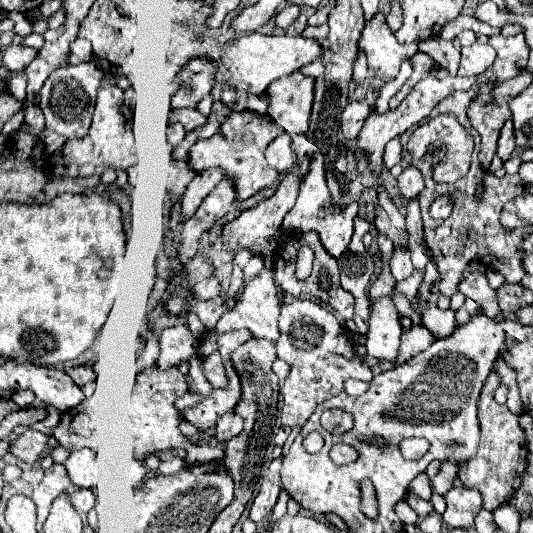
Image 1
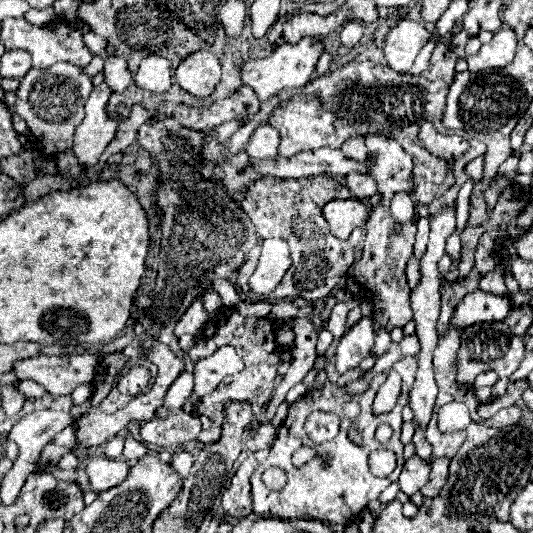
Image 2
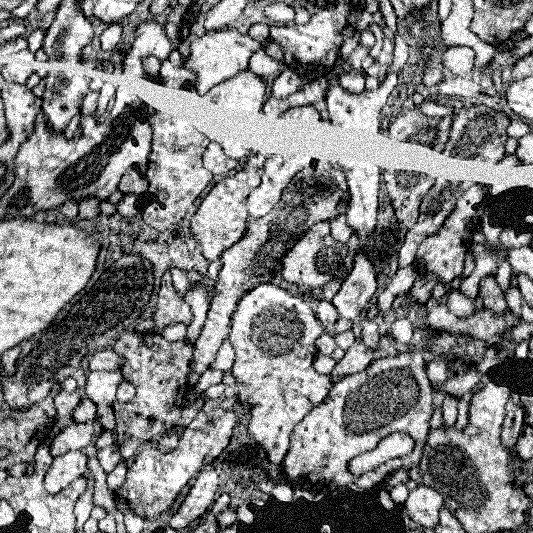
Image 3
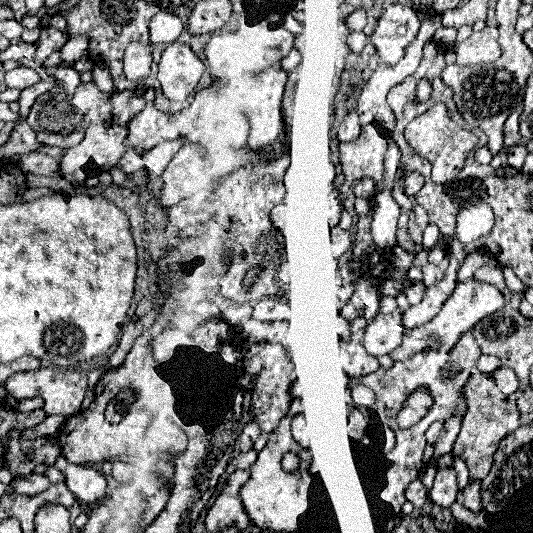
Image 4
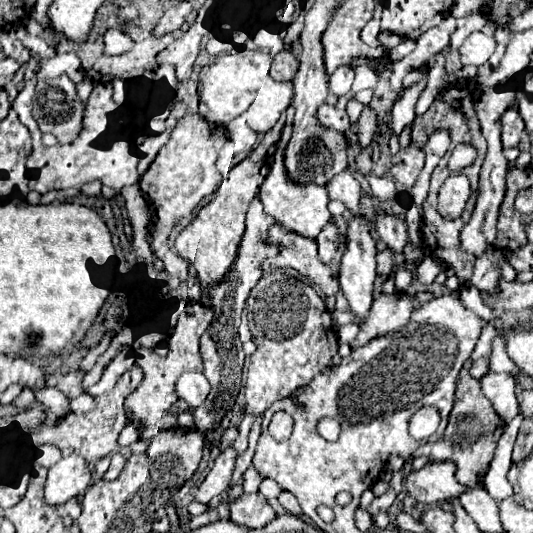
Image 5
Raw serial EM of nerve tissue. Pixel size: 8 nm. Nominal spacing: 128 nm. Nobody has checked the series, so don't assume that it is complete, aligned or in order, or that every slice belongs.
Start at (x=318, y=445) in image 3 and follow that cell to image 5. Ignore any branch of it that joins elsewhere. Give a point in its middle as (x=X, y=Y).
(x=359, y=394)

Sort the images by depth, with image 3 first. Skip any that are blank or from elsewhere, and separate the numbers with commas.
3, 5, 1, 4, 2

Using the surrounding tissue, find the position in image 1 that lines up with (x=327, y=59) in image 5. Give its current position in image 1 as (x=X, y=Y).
(x=343, y=61)

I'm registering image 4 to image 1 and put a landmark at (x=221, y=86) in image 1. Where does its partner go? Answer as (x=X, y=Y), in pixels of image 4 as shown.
(x=169, y=69)

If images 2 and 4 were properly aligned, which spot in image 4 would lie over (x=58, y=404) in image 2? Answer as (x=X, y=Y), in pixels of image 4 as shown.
(x=59, y=421)

